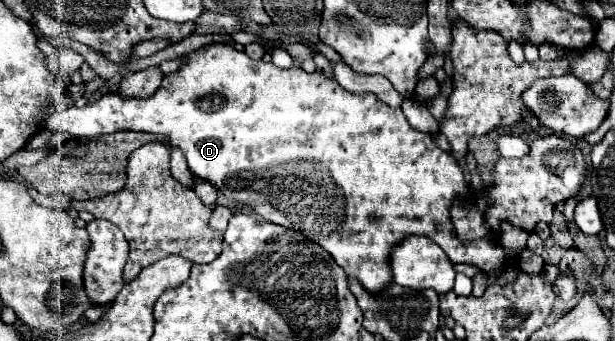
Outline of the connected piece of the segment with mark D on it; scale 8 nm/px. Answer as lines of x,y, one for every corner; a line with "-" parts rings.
213,43
213,45
207,45
207,47
199,49
199,51
187,53
187,55
183,55
183,61
185,63
175,73
167,73
163,77
161,87
151,97
137,99
137,97
123,97
119,93
107,93
99,101
95,101
93,105
85,105
83,109
69,107
65,111
53,113
47,119
45,128
51,133
67,133
71,137
97,137
97,135
103,135
103,133
117,133
117,131
147,131
147,133
167,135
169,137
167,145
179,147
183,151
183,155
187,157
187,165
189,165
191,173
197,179
209,181
225,197
229,197
233,201
239,201
243,205
249,205
265,221
271,221
271,223
301,231
307,239
311,239
313,243
319,243
335,259
335,263
351,279
357,279
371,295
381,293
383,289
387,289
393,283
393,271
391,271
391,263
389,263
391,251
395,249
397,243
401,243
409,235
421,235
421,237
427,237
427,239
435,241
447,253
451,263
467,263
467,265
477,267
483,273
493,273
493,271
503,267
505,249
497,241
491,241
491,239
461,241
457,237
455,225
451,221
451,207
453,207
455,199
463,197
469,191
463,169
449,153
445,153
443,149
439,149
435,145
435,141
433,141
433,137
429,133
421,133
421,131
413,129
409,125
409,121
405,119
403,109
393,109
393,107
381,103
373,95
353,95
353,93
345,91
335,79
329,79
329,77
325,77
323,73
317,73
317,71
315,73
305,73
301,67
281,69
281,67
275,67
273,63
253,61
243,51
237,51
233,45
225,45
225,43

